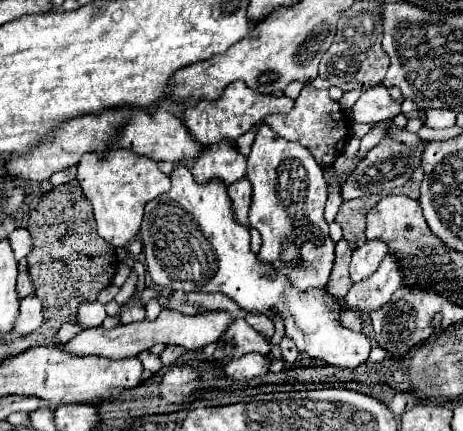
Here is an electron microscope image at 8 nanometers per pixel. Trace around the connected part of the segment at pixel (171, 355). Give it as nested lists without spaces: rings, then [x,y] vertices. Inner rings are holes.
[[[167,346],[167,348],[161,352],[161,356],[159,356],[159,358],[161,358],[161,362],[163,362],[163,364],[167,364],[167,366],[169,366],[169,364],[177,362],[177,360],[179,360],[179,356],[181,356],[183,352],[185,352],[185,350],[183,350],[181,346]]]

